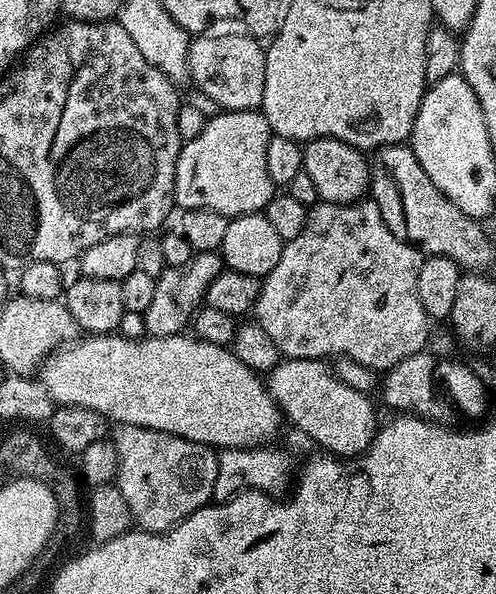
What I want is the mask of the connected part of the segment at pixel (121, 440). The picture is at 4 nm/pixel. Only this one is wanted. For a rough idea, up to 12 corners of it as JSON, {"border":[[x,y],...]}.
{"border":[[116,424],[114,483],[143,531],[213,499],[217,449]]}

